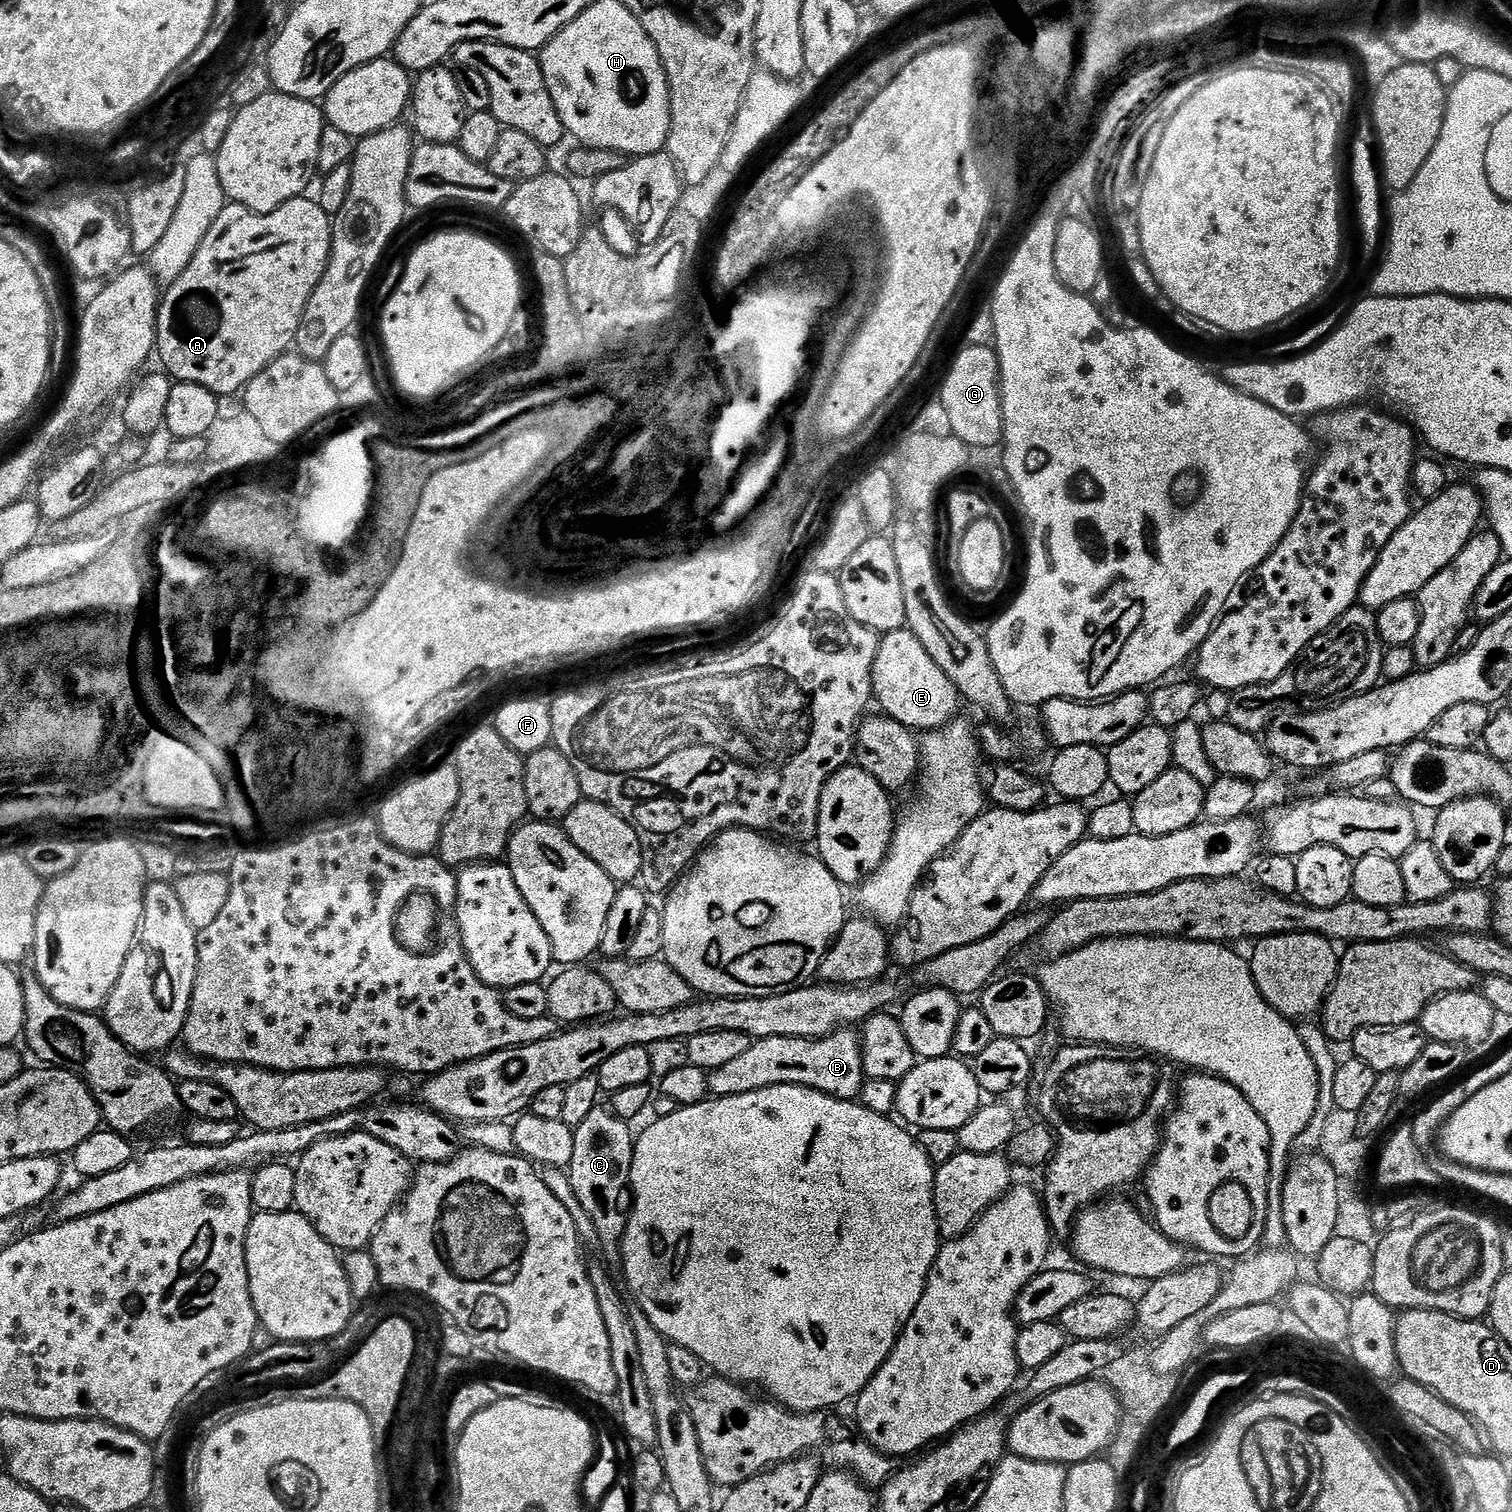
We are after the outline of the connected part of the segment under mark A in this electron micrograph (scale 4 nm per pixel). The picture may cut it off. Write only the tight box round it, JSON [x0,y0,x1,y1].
[155,195,333,396]

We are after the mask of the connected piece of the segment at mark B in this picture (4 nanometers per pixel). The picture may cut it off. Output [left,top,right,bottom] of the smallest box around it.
[708,1030,865,1100]

